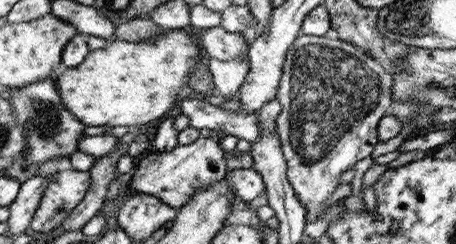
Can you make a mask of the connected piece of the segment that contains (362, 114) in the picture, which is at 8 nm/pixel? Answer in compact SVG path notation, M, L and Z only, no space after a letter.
M301 34L297 37L293 44L289 47L289 51L285 56L285 62L283 68L281 68L283 75L281 75L281 82L279 84L279 92L277 93L277 99L279 104L281 104L282 109L277 117L276 132L280 137L282 151L286 160L286 173L287 178L291 183L291 188L297 193L299 201L303 202L305 208L309 205L315 205L317 208L321 206L324 202L327 202L335 189L340 184L340 176L345 172L345 170L353 169L353 166L370 156L373 152L375 145L380 142L378 139L378 126L379 120L383 116L388 116L390 114L390 108L393 106L393 84L395 84L395 79L393 79L393 74L387 72L376 60L371 56L364 53L361 48L337 39L333 34L325 36L315 36L315 35L303 35Z

